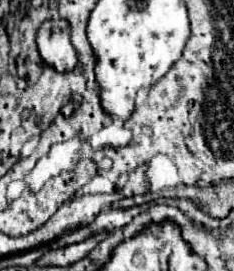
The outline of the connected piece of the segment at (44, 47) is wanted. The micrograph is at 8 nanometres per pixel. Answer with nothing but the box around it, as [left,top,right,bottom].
[36,20,78,72]

